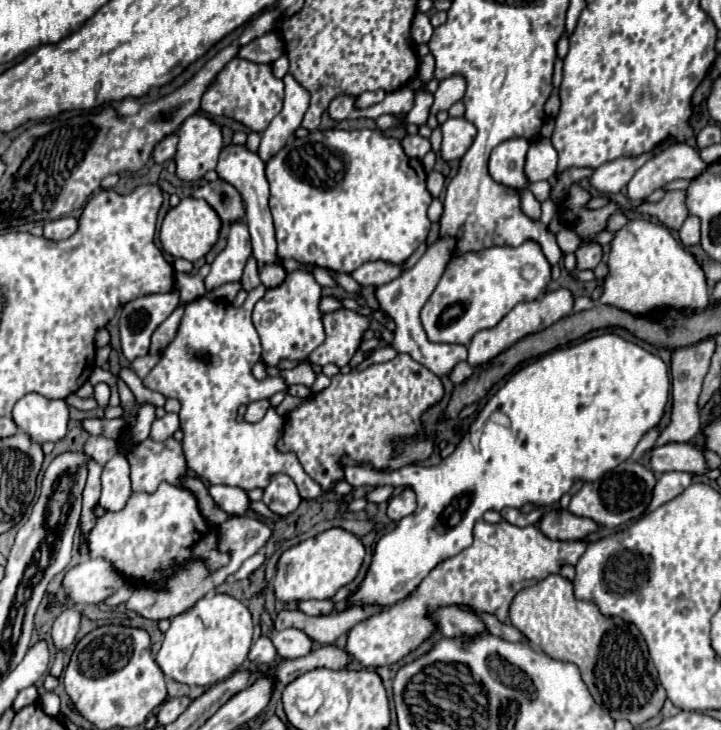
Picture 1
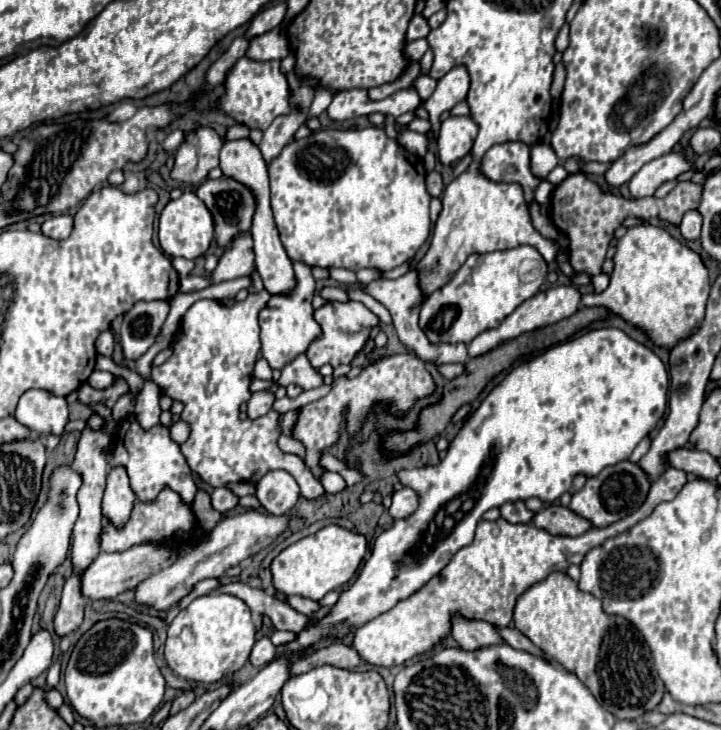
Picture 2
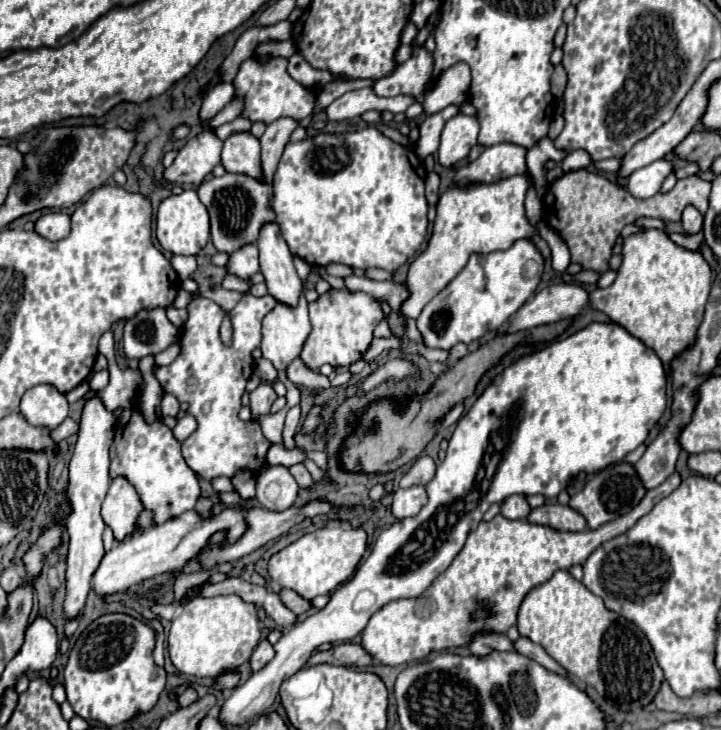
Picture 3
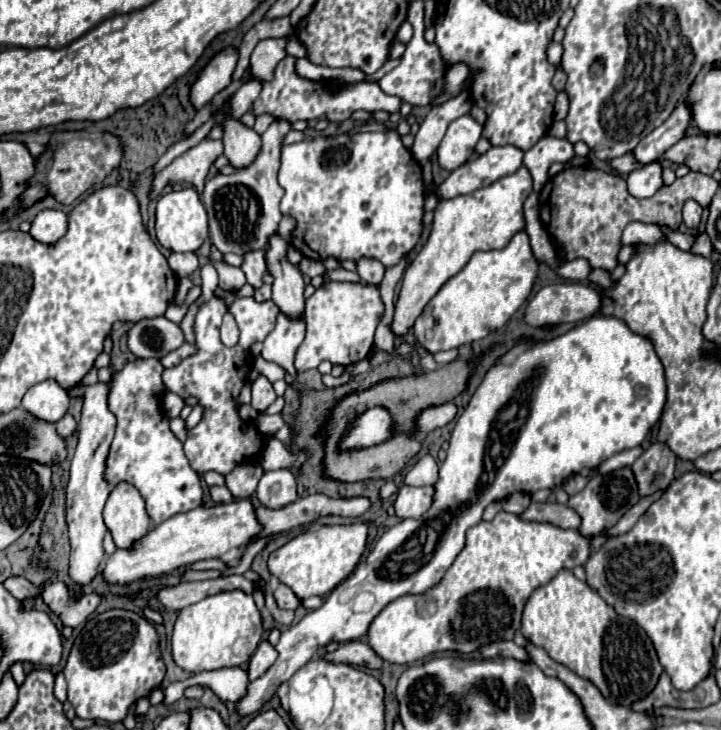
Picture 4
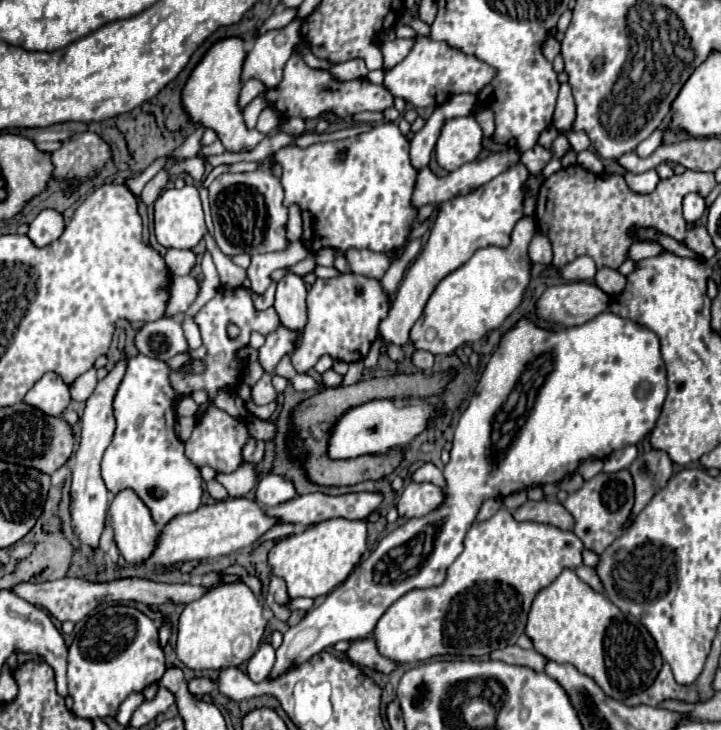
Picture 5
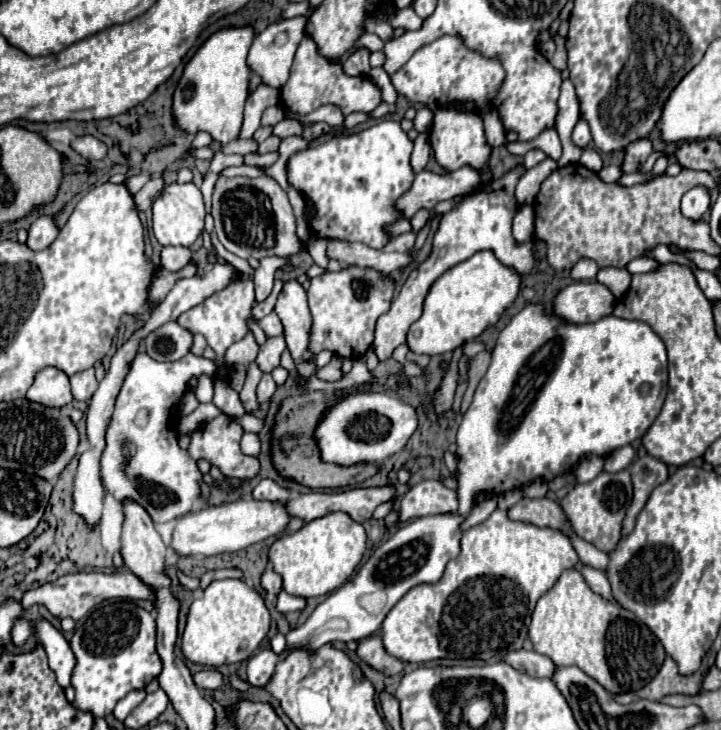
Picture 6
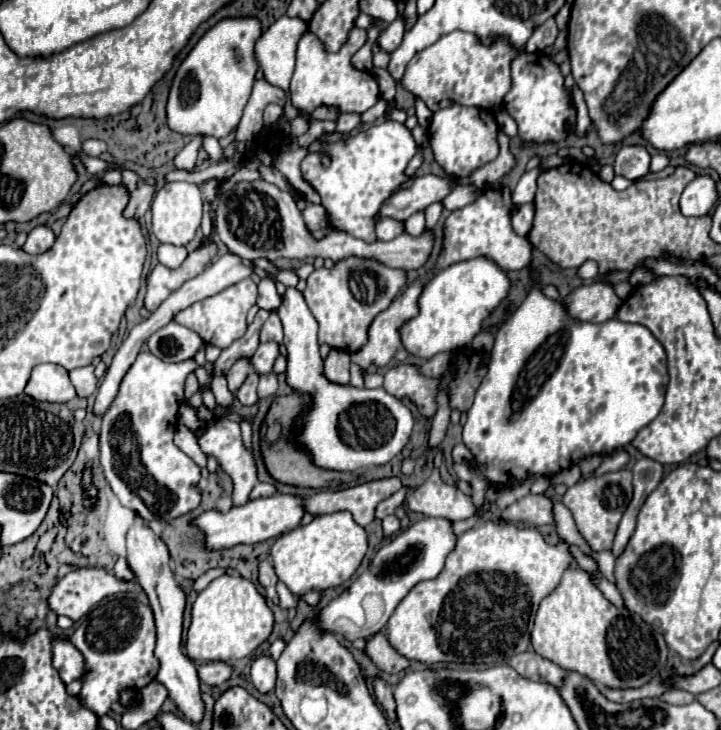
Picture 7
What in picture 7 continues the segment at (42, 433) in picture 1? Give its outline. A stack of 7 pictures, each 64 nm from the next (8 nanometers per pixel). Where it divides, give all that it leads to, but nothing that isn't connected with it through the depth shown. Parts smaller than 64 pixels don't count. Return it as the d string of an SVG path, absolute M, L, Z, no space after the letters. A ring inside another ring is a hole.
M56 364L36 366L30 374L24 392L34 400L46 402L68 402L76 396L76 390L68 378L68 370Z

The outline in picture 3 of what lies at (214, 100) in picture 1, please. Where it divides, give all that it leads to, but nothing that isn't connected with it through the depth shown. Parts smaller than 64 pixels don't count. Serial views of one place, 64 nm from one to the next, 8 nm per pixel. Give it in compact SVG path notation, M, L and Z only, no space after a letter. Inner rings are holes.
M248 58L242 66L240 72L234 80L236 86L236 96L244 96L244 112L242 116L250 118L252 122L266 122L270 124L272 120L278 118L294 118L294 120L302 120L314 114L316 108L316 88L308 88L300 82L296 82L290 74L288 74L288 60L286 58L272 58L266 62L258 62L256 58Z

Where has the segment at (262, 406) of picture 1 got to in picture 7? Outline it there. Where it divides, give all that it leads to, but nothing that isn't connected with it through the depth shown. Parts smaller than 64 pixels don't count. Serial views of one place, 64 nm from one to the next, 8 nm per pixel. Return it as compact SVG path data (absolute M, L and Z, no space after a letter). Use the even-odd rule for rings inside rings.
M274 372L260 376L260 384L258 384L258 398L266 398L266 396L274 396L278 390L278 378Z

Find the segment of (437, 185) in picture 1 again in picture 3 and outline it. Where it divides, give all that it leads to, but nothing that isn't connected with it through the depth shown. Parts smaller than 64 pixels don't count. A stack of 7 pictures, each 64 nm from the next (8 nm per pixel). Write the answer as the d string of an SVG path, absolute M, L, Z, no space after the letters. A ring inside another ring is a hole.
M428 174L426 178L426 198L428 198L428 204L434 206L438 202L438 186L440 186L440 178L438 174Z

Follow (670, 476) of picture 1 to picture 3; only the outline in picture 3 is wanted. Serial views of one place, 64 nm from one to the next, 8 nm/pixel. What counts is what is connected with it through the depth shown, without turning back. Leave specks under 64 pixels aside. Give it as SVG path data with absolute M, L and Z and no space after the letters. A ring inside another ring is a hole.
M674 472L664 484L648 490L628 514L600 526L598 530L560 532L528 520L508 520L502 514L494 516L490 522L480 522L478 528L468 534L464 548L458 552L450 568L442 572L426 592L416 598L394 600L370 618L362 632L364 650L376 662L398 666L422 660L430 652L468 648L468 634L476 634L476 630L506 634L516 626L520 604L532 588L544 584L556 570L584 564L592 550L630 530L656 502L678 488L680 480L680 474Z

